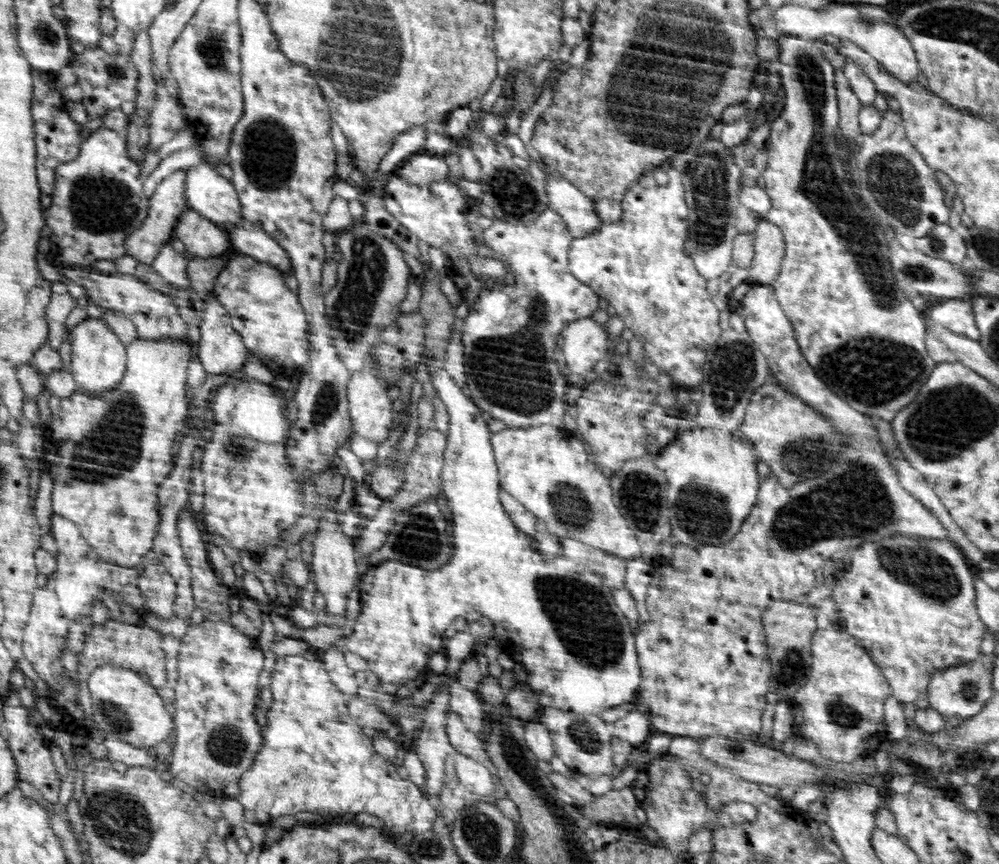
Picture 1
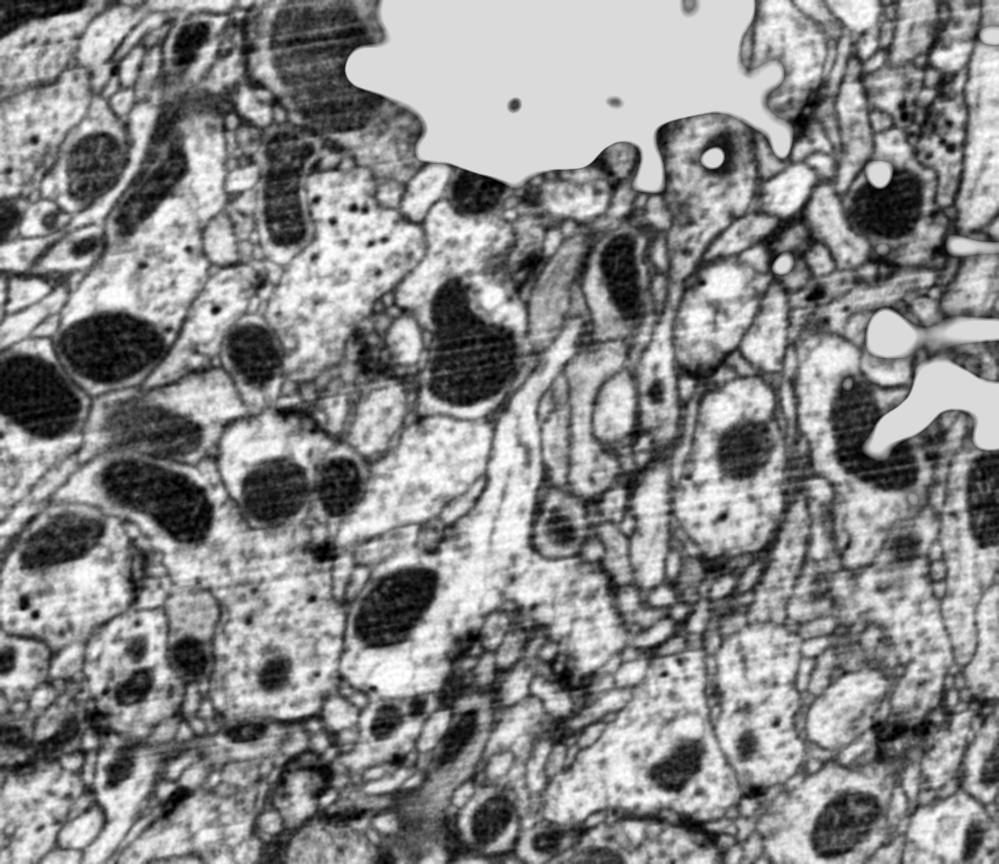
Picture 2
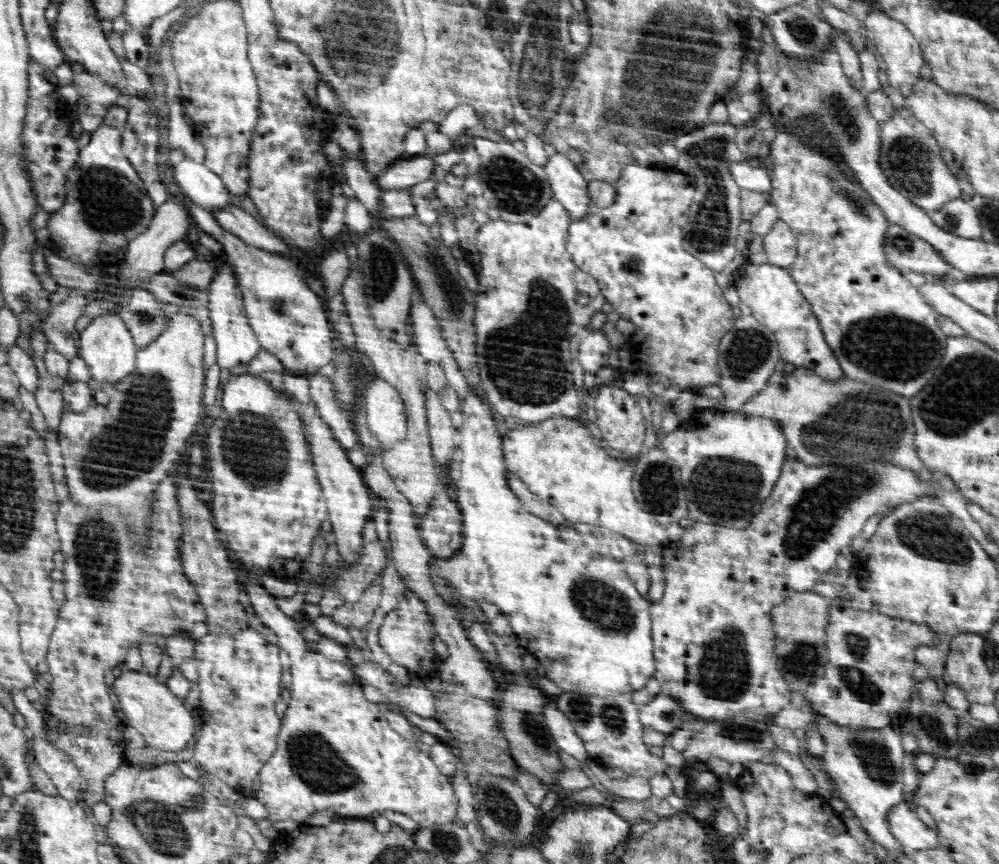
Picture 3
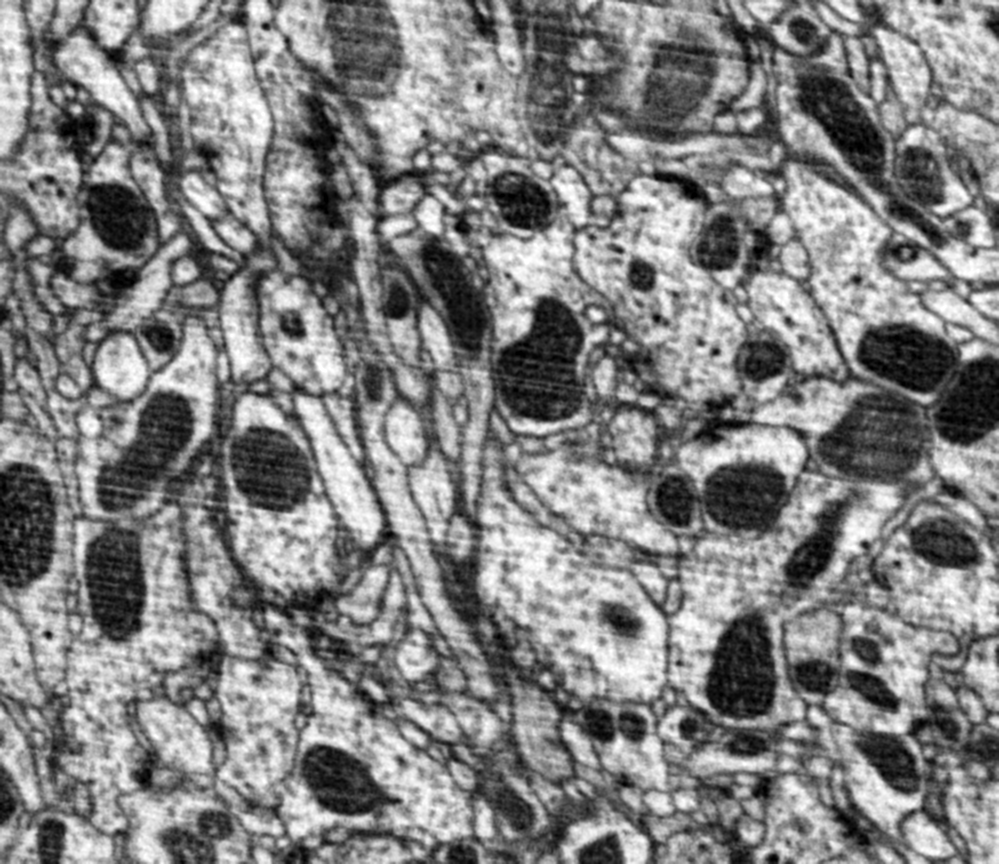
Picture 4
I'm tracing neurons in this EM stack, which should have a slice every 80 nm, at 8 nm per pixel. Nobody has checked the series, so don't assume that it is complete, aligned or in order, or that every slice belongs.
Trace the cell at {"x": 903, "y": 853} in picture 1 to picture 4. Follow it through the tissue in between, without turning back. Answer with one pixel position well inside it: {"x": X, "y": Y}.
{"x": 920, "y": 833}

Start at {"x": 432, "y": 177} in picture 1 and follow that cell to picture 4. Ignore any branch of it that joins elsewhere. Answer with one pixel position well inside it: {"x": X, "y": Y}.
{"x": 400, "y": 198}

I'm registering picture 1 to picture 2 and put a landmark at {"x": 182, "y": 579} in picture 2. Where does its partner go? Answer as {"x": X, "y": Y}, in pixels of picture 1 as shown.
{"x": 795, "y": 600}

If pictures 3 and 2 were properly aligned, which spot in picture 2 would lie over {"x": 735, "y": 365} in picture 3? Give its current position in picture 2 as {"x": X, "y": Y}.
{"x": 263, "y": 365}

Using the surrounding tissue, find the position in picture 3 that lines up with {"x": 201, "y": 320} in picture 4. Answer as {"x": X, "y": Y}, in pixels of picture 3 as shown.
{"x": 189, "y": 300}

